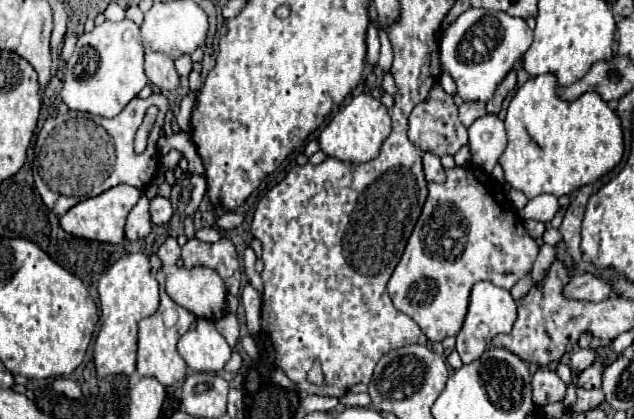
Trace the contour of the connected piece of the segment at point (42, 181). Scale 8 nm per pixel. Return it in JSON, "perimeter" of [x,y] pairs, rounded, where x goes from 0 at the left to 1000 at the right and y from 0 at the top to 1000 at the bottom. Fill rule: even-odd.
{"perimeter":[[[240,224],[230,239],[211,234],[196,258],[196,267],[189,267],[180,282],[161,282],[161,277],[107,263],[101,282],[95,282],[91,301],[76,301],[73,329],[57,339],[57,396],[54,396],[54,439],[73,496],[82,501],[88,516],[101,516],[123,482],[148,473],[186,439],[205,439],[221,453],[230,449],[240,434],[249,396],[246,334],[256,315],[262,263],[265,263],[265,239],[256,224]],[[237,253],[249,258],[249,286],[237,310],[230,363],[215,368],[211,325],[224,301]]]}

